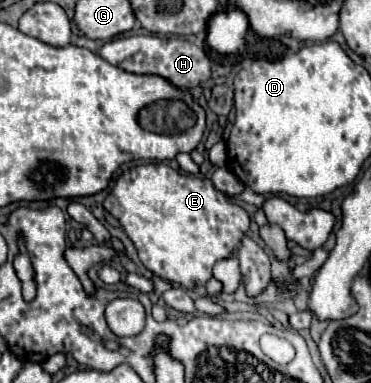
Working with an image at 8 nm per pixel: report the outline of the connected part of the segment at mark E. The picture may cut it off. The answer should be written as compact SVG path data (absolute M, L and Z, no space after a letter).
M147 163L125 171L117 179L103 205L105 211L119 219L125 233L135 243L141 263L157 277L173 285L181 285L185 289L205 285L213 277L213 265L221 259L229 259L237 249L241 237L249 229L249 215L239 205L227 201L225 193L217 191L207 177L179 173L177 169L171 169L165 163Z

